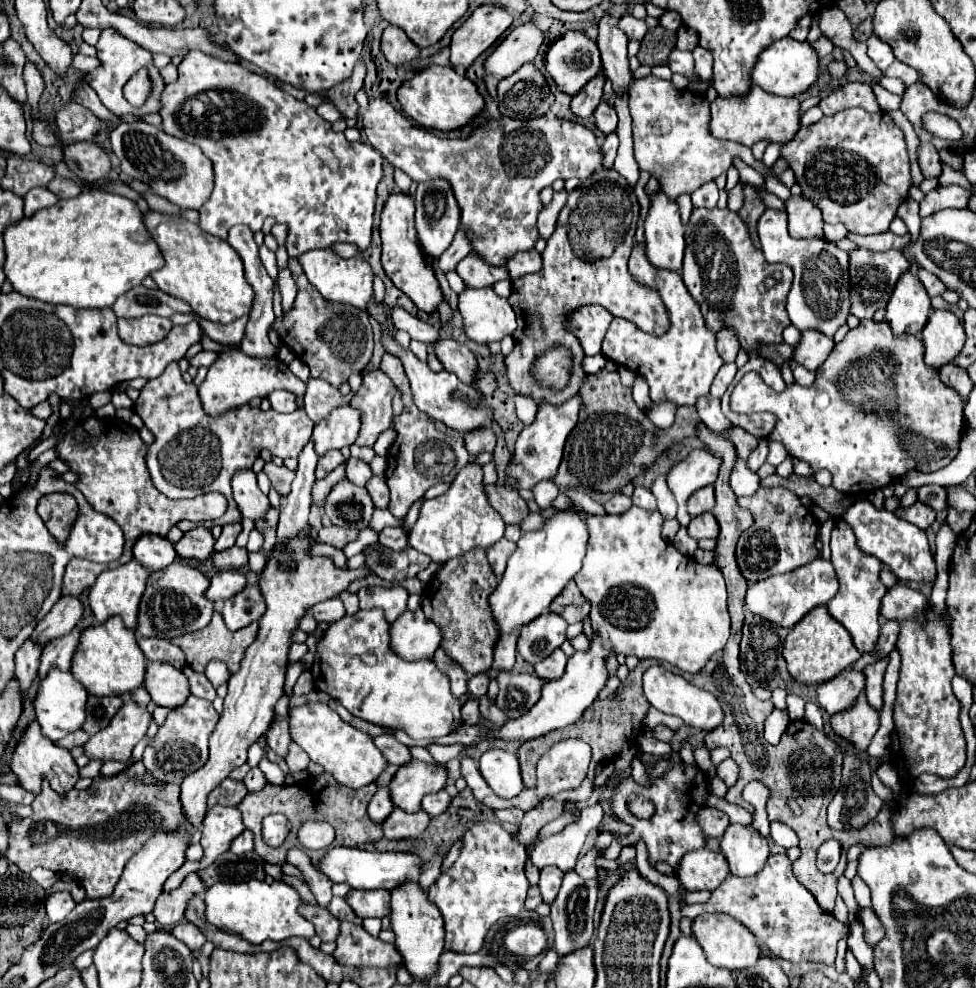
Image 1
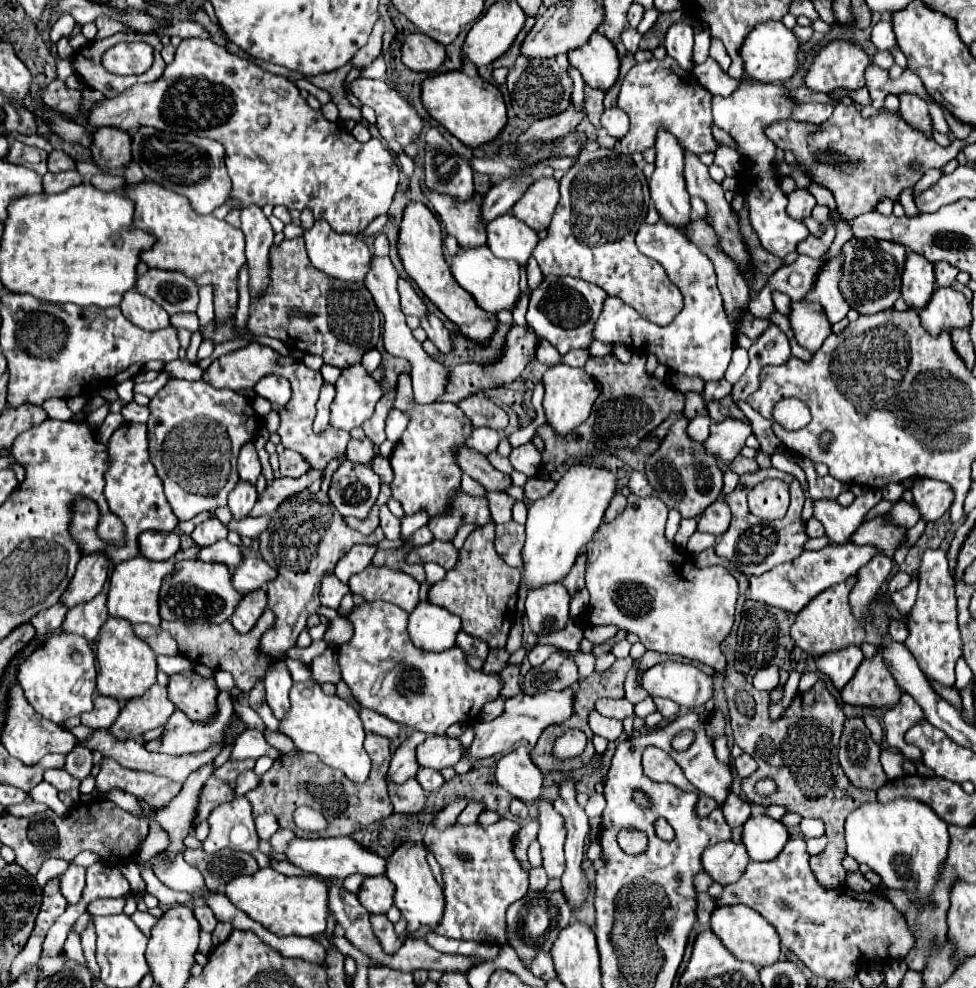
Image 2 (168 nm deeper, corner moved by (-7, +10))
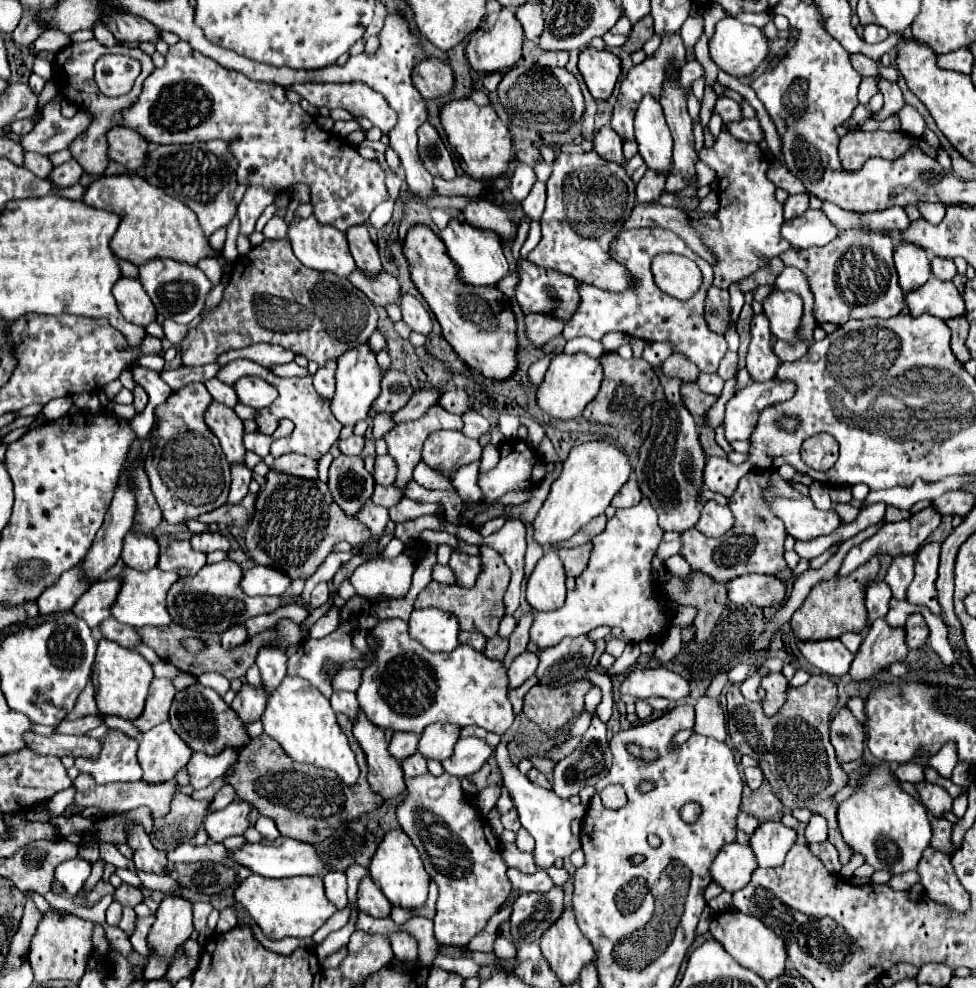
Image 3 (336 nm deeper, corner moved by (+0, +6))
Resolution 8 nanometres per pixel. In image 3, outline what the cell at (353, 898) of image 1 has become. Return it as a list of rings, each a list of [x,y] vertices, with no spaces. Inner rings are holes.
[[[369,875],[363,877],[363,881],[359,883],[359,911],[371,917],[389,917],[391,913],[391,903]]]

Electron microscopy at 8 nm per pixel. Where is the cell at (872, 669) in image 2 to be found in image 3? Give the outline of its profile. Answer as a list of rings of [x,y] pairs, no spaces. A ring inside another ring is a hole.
[[[875,619],[851,663],[849,675],[855,681],[875,679],[893,663],[905,661],[907,653],[909,647],[905,645],[903,627],[891,629],[885,619]]]

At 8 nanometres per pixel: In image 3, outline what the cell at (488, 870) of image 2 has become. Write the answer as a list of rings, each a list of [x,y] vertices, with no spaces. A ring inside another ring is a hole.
[[[449,773],[441,777],[421,775],[405,779],[407,791],[397,807],[397,819],[403,831],[417,847],[425,871],[439,887],[435,939],[441,945],[465,947],[479,935],[487,921],[499,911],[511,891],[507,865],[501,859],[501,845],[497,839],[485,835],[485,821],[473,803],[463,801],[461,781]]]

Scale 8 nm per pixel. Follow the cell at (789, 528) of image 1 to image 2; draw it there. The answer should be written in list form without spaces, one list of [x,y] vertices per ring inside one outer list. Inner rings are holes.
[[[770,467],[770,469],[758,469],[756,473],[742,475],[740,481],[738,481],[738,485],[736,485],[736,489],[726,497],[726,503],[732,509],[732,523],[730,523],[730,529],[714,545],[716,555],[724,557],[730,563],[734,563],[736,569],[742,571],[746,577],[750,577],[750,575],[762,575],[762,573],[770,571],[772,567],[776,567],[780,563],[794,561],[802,553],[802,545],[808,541],[808,537],[804,533],[804,523],[800,519],[804,501],[806,501],[806,497],[804,497],[804,493],[800,489],[800,483],[792,475],[782,473],[782,471],[774,469],[774,467]],[[770,477],[782,479],[790,487],[790,507],[788,507],[788,513],[786,513],[784,519],[774,521],[774,523],[760,521],[758,517],[754,517],[748,511],[748,505],[746,505],[746,495],[750,493],[750,489],[754,485],[758,485],[760,481],[770,479]]]

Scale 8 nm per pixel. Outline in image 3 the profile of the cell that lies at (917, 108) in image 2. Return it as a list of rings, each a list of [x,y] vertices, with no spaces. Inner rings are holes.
[[[881,79],[879,89],[885,95],[885,107],[891,107],[889,113],[897,113],[897,107],[905,107],[905,99],[903,99],[903,93],[901,93],[899,85],[895,85],[887,79]]]

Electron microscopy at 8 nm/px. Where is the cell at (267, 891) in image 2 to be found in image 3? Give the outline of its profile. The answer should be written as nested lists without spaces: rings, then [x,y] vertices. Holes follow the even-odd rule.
[[[251,875],[241,881],[233,893],[235,901],[245,907],[253,921],[269,939],[311,937],[337,909],[327,901],[323,893],[321,877],[289,877],[289,879],[267,879],[261,875]]]

